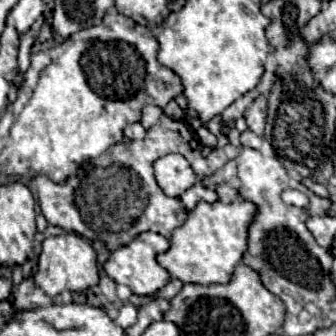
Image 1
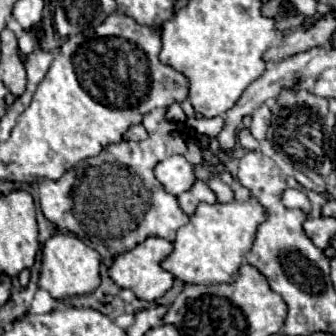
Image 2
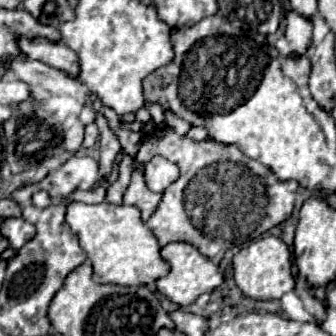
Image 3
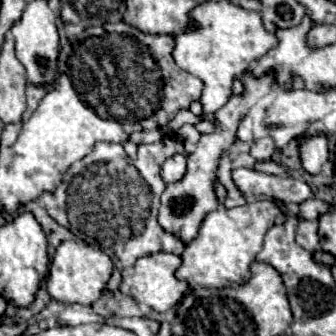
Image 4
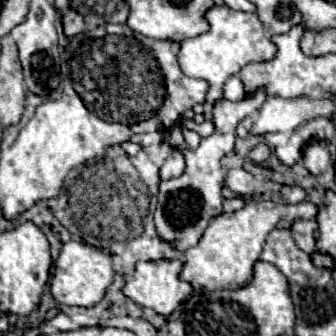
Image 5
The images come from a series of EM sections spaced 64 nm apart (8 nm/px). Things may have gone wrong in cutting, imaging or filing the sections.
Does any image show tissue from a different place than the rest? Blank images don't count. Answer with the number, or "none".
none

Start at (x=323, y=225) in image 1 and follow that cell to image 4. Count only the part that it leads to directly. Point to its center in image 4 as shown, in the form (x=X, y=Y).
(x=307, y=233)

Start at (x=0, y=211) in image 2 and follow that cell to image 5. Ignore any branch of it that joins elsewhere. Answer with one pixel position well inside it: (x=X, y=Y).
(x=13, y=270)

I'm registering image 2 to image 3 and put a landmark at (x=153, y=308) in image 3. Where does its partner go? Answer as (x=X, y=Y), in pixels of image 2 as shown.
(x=182, y=308)

